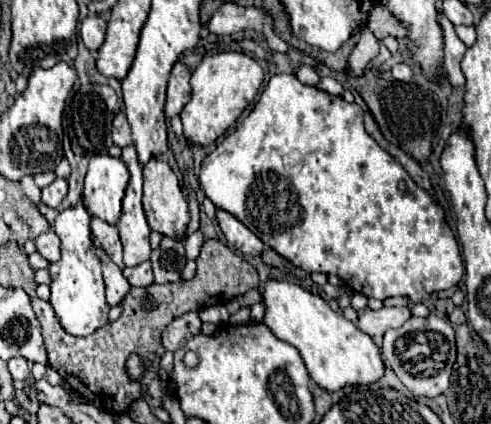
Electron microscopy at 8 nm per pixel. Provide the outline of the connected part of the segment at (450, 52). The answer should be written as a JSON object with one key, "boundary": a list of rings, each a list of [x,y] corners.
{"boundary":[[[441,16],[441,26],[443,26],[443,34],[445,34],[445,56],[443,56],[443,74],[447,78],[447,82],[451,86],[463,86],[465,78],[463,72],[459,68],[463,56],[465,56],[465,44],[457,38],[453,24]]]}

